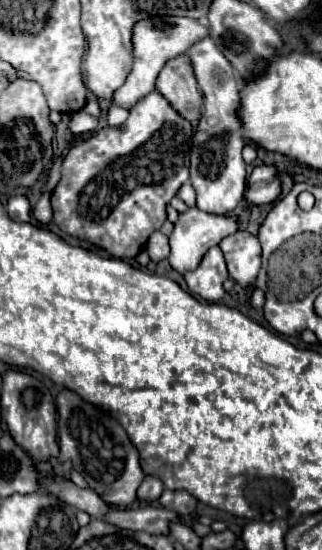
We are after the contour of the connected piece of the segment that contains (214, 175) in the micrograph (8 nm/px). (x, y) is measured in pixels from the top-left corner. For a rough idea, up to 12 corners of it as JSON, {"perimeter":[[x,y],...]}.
{"perimeter":[[207,36],[189,48],[205,96],[193,136],[197,208],[243,200],[243,82]]}

